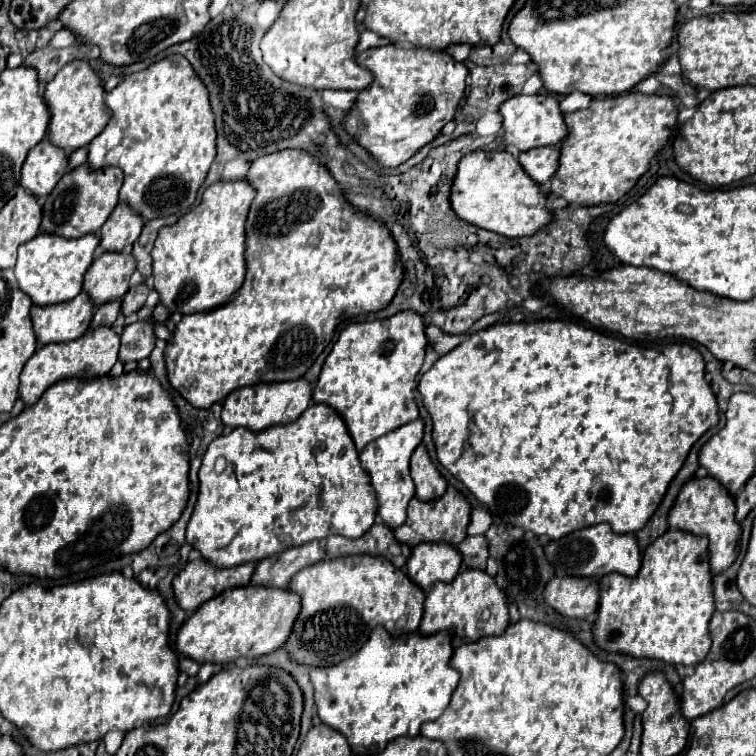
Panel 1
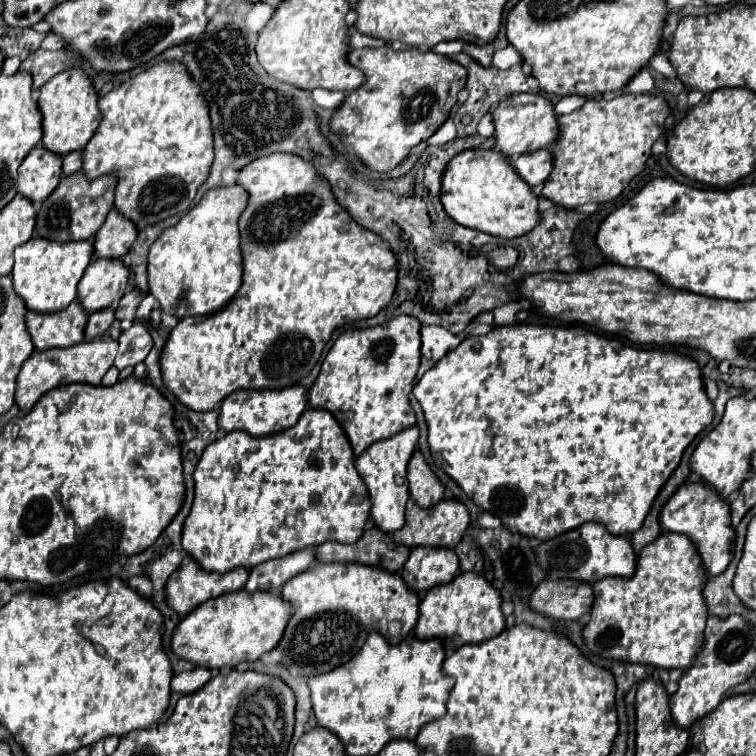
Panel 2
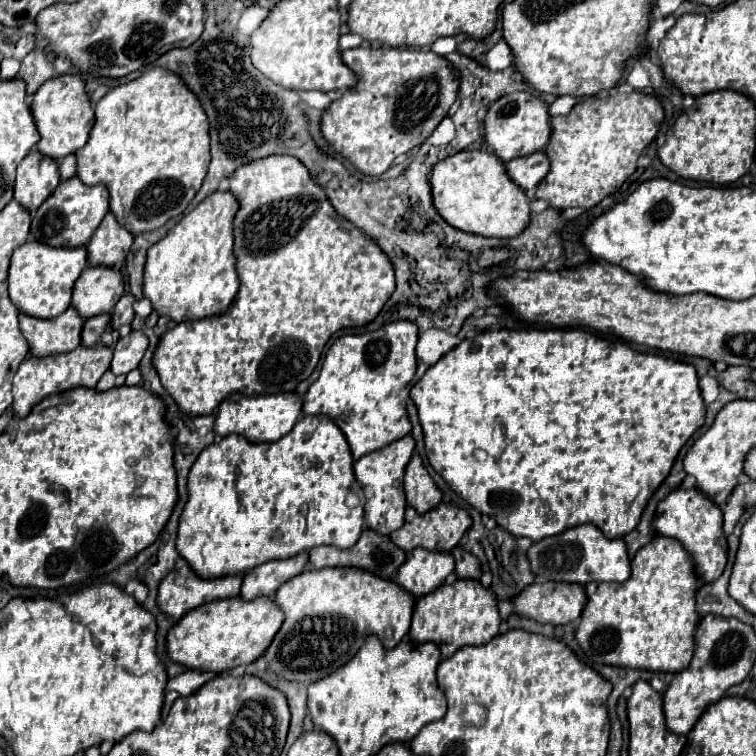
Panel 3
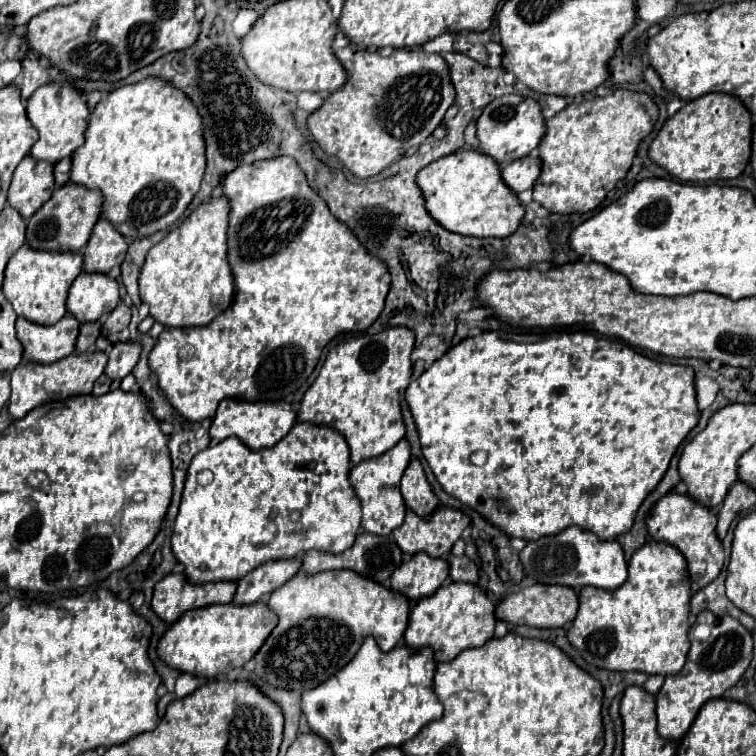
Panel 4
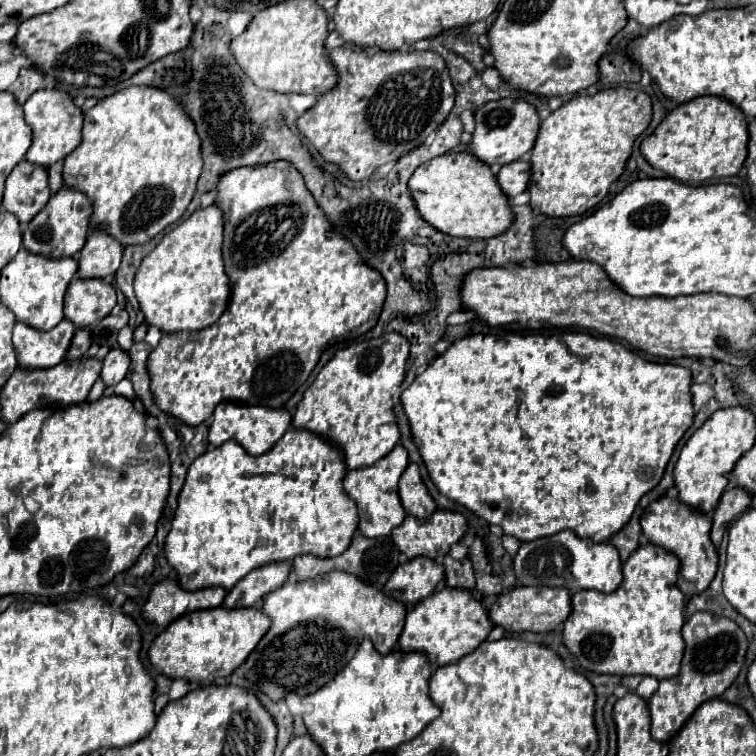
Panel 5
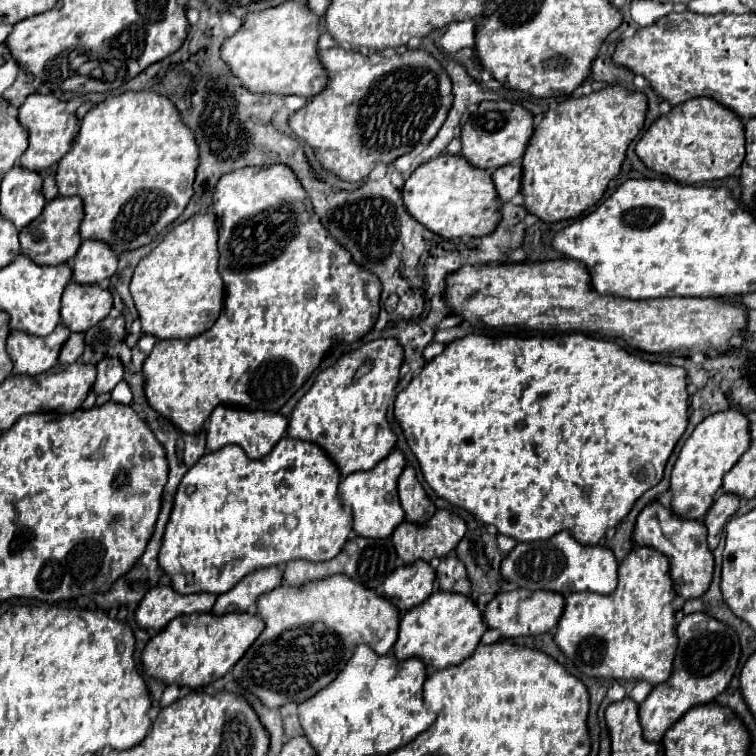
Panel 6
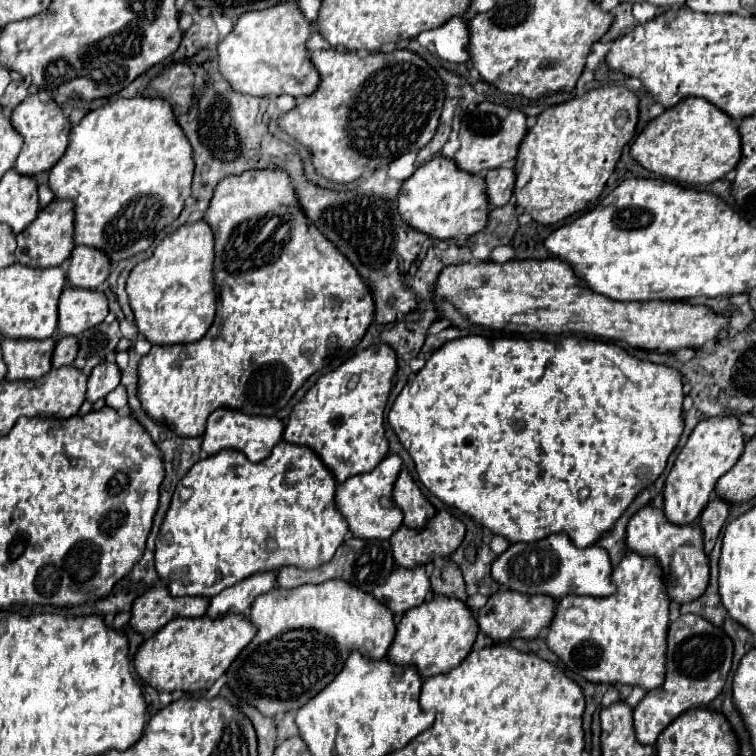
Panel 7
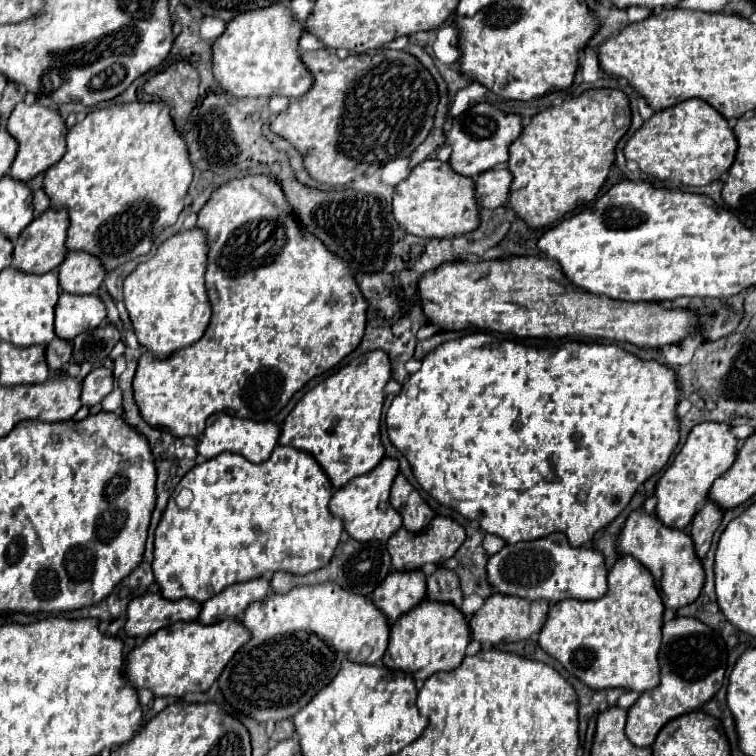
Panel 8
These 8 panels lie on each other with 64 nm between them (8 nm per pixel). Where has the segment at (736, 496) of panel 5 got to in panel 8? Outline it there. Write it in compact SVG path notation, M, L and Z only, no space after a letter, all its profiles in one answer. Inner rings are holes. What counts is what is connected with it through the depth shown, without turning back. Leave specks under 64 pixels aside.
M706 502L692 518L692 524L686 528L694 542L694 552L698 558L704 558L706 552L710 550L712 536L714 536L716 528L720 526L722 516L724 516L724 512L718 506L714 506L712 502Z

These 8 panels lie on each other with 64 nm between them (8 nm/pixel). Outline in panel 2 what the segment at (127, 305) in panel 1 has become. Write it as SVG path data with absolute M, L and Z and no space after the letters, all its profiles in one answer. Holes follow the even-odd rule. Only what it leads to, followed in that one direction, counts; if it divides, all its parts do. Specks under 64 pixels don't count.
M130 290L128 294L124 294L118 308L116 308L116 320L120 320L120 322L130 320L132 322L136 316L136 306L142 298L144 298L144 294L140 294L138 290Z

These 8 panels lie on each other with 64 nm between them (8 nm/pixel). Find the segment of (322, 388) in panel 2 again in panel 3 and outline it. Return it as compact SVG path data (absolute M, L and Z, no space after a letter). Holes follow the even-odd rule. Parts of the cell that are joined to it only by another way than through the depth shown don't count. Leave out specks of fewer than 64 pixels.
M406 320L390 322L374 332L340 336L328 350L322 362L318 380L308 388L304 396L302 412L306 416L324 414L330 420L334 420L334 424L344 432L354 460L370 452L376 452L396 442L398 438L404 438L412 430L408 414L406 414L406 400L408 400L408 392L412 386L412 378L416 374L416 354L414 354L416 342L418 342L418 328Z

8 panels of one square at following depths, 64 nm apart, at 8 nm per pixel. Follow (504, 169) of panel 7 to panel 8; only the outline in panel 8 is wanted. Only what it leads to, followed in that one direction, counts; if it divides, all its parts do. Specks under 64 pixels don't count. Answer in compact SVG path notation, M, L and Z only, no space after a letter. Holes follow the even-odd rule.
M492 168L480 174L476 184L476 202L480 208L498 208L508 200L508 188L512 182L512 174L506 168Z

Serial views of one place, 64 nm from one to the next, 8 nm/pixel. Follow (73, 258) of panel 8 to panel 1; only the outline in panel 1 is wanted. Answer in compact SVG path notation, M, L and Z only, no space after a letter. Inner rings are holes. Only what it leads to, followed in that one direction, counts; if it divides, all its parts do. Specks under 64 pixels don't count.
M118 204L100 230L102 252L128 252L142 230L142 218L126 204Z

